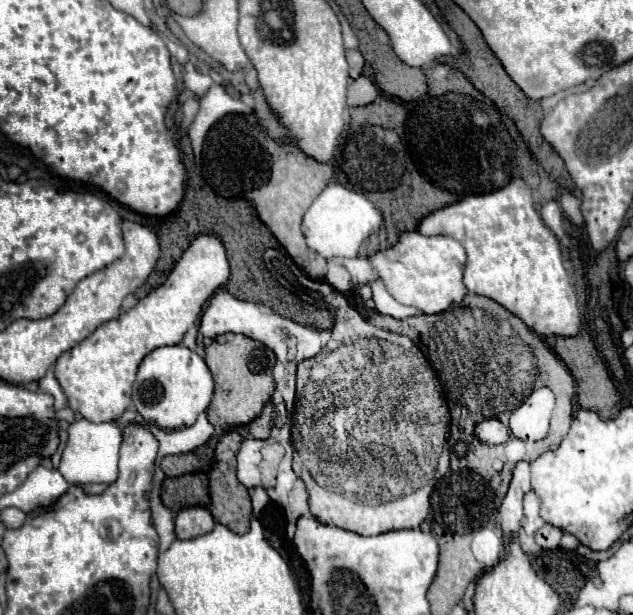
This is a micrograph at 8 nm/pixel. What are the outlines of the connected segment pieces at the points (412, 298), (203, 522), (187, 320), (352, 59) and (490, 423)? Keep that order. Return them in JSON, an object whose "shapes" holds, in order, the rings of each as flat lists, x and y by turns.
{"shapes":[[[404,232,398,244,384,252,376,252,370,262,380,272,386,290,400,304,414,306,424,314,444,312,452,304,460,304,468,292,462,284,466,252,458,240,448,236,424,236,420,232]],[[202,506,184,508,176,516,176,536,182,538,182,540,196,538,196,536,202,536,202,534,212,532,214,524,216,522,214,522,212,514,206,508,202,508]],[[198,236,176,262,168,280,134,308,98,326,88,338,64,352,54,374,68,398,68,406,92,422,118,420,130,404,132,384,142,358,158,346,180,344,188,328,196,326,206,300,228,280,226,250,216,236]],[[348,50,346,52,346,58,348,58,348,64,350,64,350,76,352,78,358,78,362,74,362,68,364,68,364,58,358,50]],[[488,418,476,424,474,436,486,446,494,446,494,444,502,444,508,440,508,428,498,418]]]}

